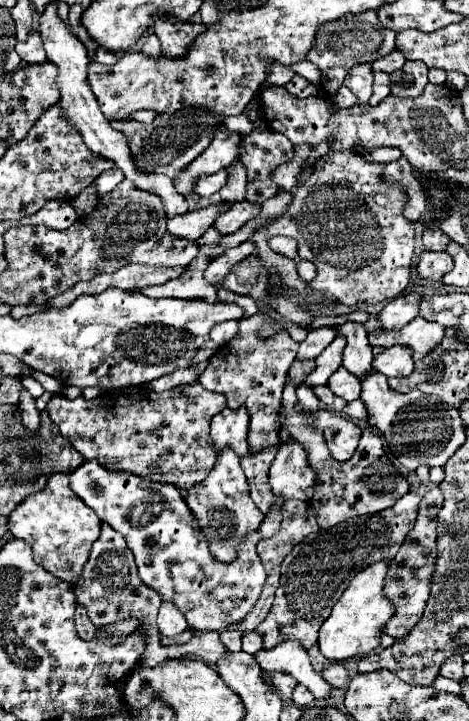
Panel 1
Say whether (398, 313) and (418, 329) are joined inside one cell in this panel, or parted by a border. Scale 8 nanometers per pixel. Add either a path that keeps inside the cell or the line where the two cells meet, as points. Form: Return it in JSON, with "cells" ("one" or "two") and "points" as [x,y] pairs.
{"cells":"two","points":[[378,330],[401,330],[401,328],[404,328],[407,324],[409,324],[409,322],[411,322],[411,320],[414,320],[418,317]]}

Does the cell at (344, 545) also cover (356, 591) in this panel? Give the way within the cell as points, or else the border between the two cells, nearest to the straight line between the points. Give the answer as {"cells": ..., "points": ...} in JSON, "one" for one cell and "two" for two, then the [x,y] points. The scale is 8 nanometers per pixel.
{"cells":"two","points":[[327,618],[337,600],[341,598],[347,586],[349,586],[349,582],[361,570],[365,570],[371,564],[376,564],[380,561],[388,563]]}

